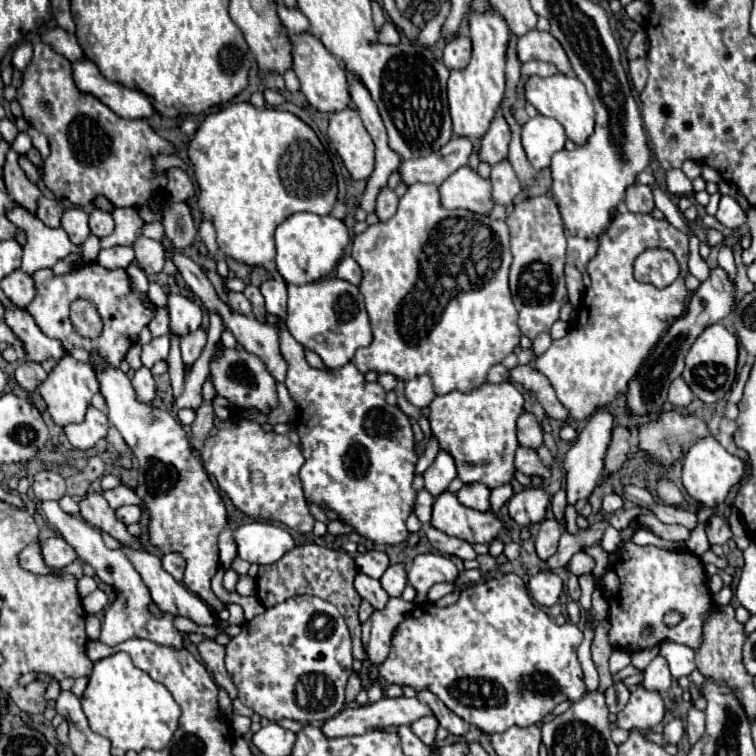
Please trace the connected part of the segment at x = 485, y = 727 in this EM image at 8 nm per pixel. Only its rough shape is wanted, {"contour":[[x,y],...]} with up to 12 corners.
{"contour":[[511,572],[415,606],[377,668],[485,734],[587,688]]}

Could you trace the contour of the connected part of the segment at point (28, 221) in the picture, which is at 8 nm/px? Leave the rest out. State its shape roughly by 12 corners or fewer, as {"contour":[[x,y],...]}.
{"contour":[[23,208],[7,218],[29,236],[21,270],[53,268],[77,252],[63,228],[47,228]]}

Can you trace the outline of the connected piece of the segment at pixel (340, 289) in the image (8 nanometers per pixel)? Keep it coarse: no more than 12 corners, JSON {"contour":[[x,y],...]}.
{"contour":[[289,284],[285,324],[327,368],[371,344],[357,286]]}

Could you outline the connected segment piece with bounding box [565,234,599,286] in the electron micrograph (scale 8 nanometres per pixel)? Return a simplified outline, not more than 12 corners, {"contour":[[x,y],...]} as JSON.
{"contour":[[567,236],[567,264],[579,268],[585,286],[587,262],[597,254],[599,238]]}

